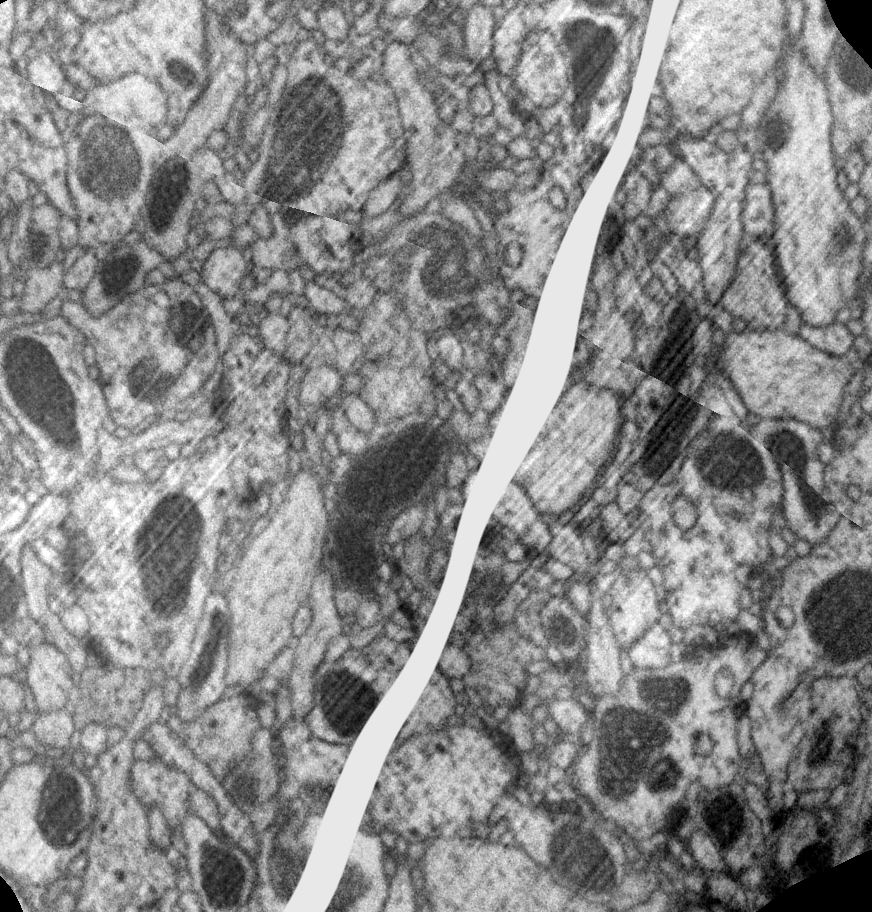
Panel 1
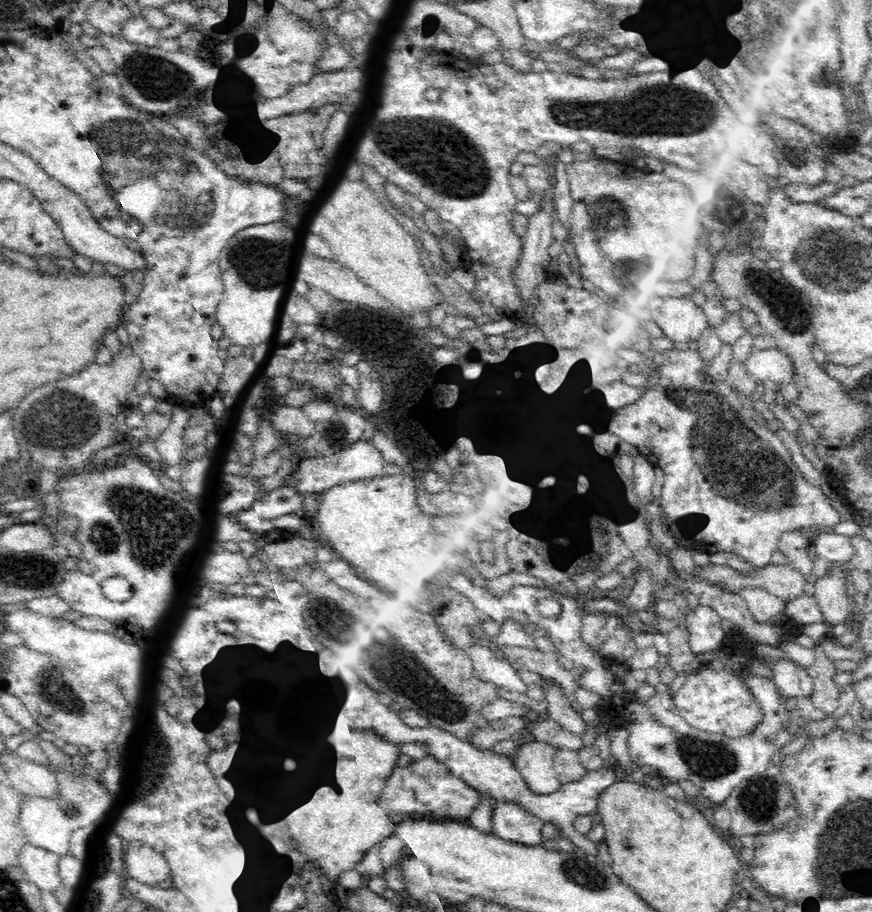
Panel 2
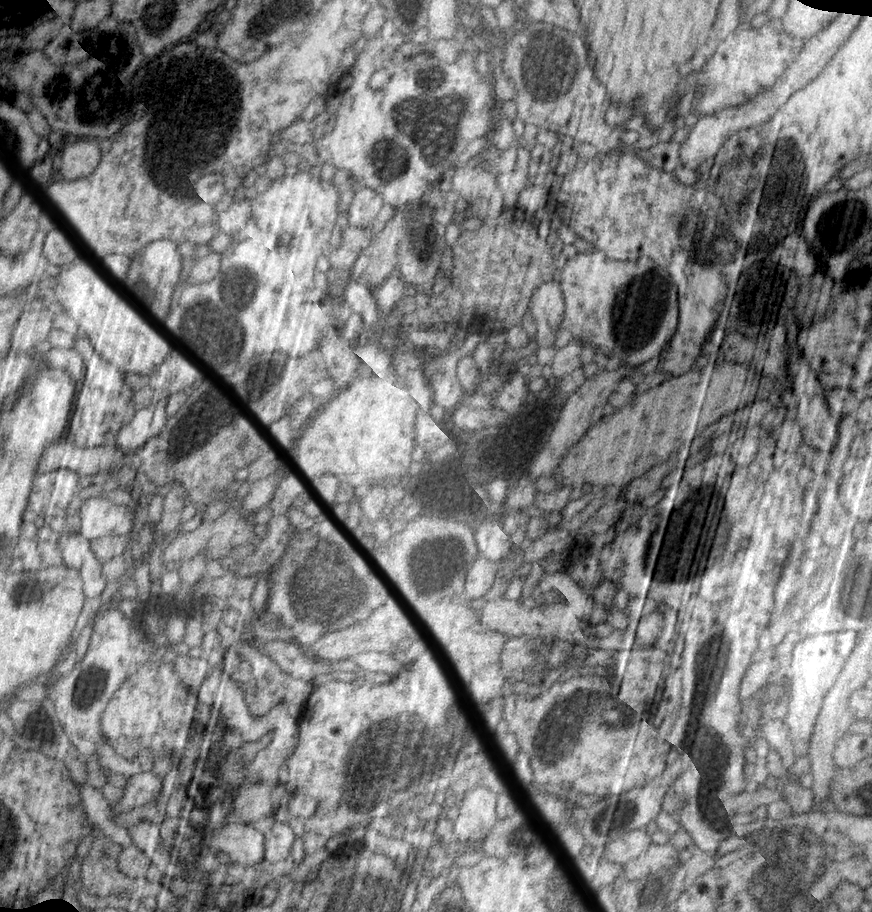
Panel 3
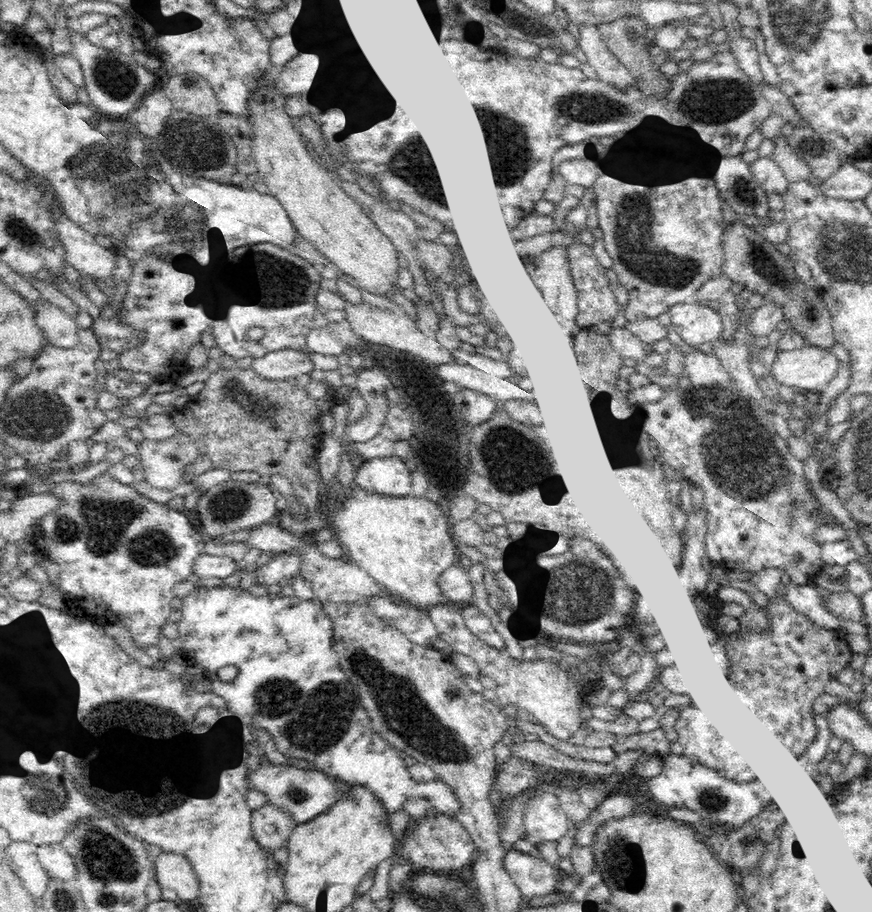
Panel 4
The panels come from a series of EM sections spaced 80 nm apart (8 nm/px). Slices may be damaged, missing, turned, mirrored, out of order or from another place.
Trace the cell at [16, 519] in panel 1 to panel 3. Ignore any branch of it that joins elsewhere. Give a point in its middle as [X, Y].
[816, 662]

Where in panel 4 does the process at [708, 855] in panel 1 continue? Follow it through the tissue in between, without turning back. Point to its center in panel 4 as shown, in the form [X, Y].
[18, 524]

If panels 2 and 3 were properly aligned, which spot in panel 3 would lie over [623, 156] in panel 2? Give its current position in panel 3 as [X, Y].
[660, 708]

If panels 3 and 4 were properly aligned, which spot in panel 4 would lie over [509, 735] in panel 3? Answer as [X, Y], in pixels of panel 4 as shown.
[674, 311]

